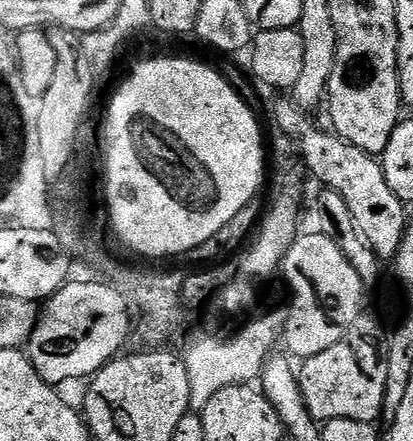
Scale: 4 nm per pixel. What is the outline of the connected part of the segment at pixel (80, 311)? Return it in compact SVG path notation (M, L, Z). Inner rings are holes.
M70 280L44 303L40 311L36 326L29 336L27 353L30 362L39 372L44 382L58 384L57 382L69 382L72 378L85 378L102 370L102 368L113 361L122 353L121 345L129 338L129 313L131 307L112 288L97 284L92 280L76 282Z

